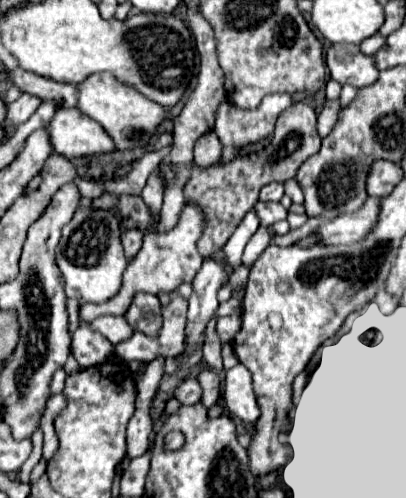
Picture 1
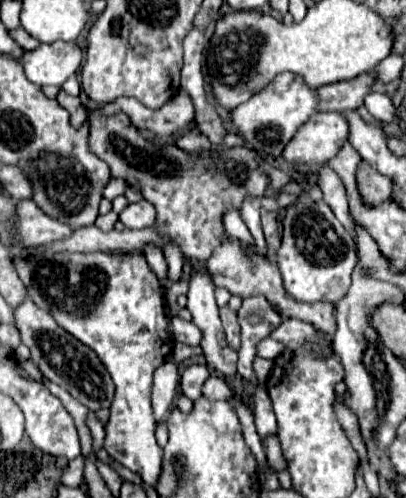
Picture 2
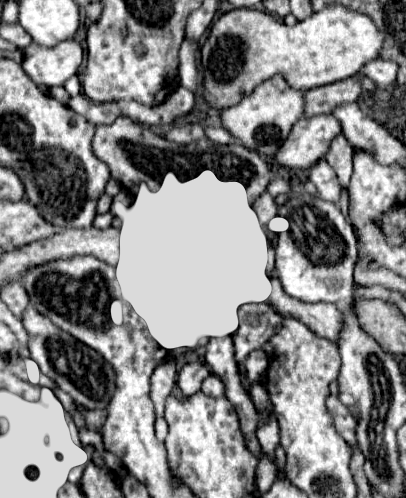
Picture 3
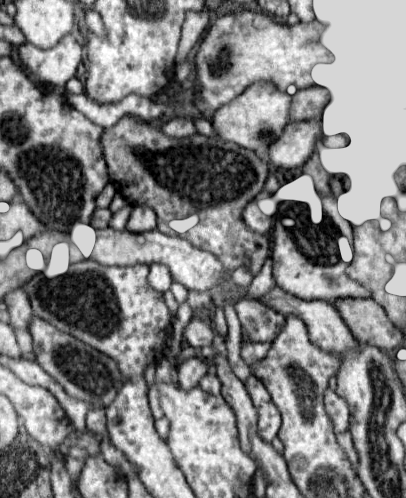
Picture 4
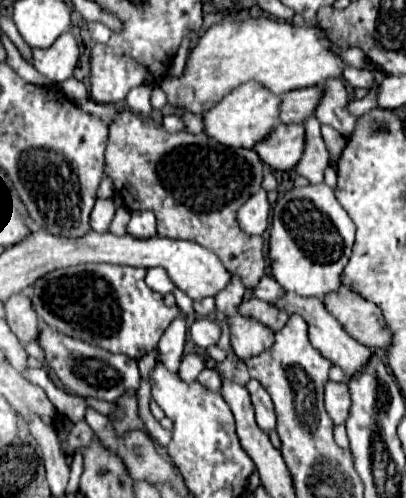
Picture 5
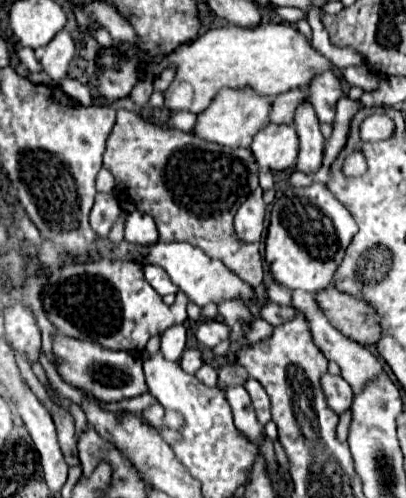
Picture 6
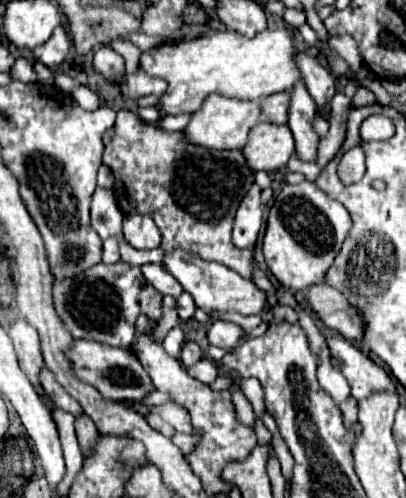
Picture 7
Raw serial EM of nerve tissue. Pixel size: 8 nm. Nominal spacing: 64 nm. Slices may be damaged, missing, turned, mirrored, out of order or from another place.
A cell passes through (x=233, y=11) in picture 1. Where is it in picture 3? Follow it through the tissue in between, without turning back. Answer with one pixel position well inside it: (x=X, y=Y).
(x=133, y=51)

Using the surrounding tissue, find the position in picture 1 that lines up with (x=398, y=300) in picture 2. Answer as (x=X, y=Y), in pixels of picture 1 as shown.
(x=7, y=300)

